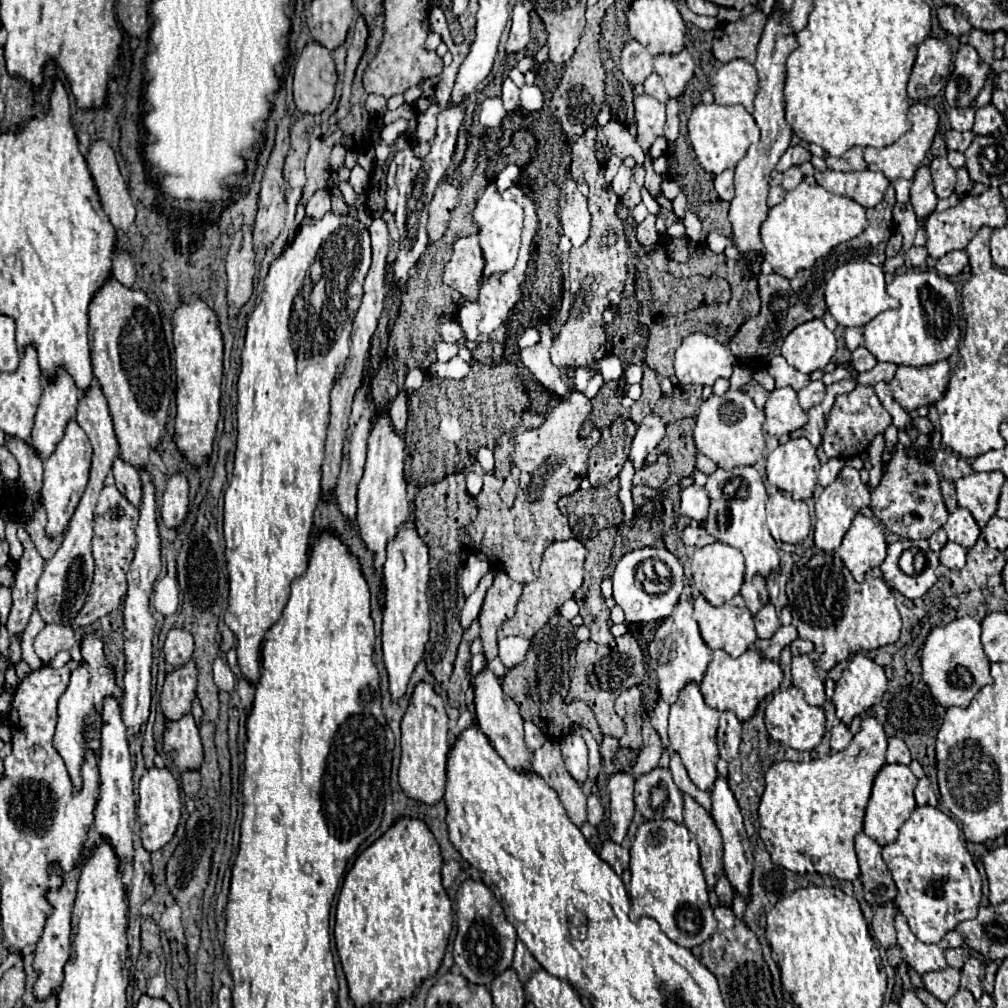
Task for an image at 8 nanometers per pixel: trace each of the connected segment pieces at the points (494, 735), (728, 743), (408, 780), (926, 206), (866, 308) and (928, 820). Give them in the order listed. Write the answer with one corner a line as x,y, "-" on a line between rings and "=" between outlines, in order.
482,670
476,676
474,684
476,684
476,688
474,688
474,708
476,708
480,730
486,734
486,738
490,740
494,750
500,754
500,758
510,768
514,768
516,772
530,772
532,770
532,764
530,764
532,752
528,750
528,746
524,742
524,728
522,728
522,718
518,714
518,706
514,704
514,700
510,700
502,692
500,680
490,670
=
730,710
722,712
718,726
718,750
720,750
720,758
724,758
726,762
738,756
740,734
742,734
742,722
736,718
736,714
=
420,682
410,698
410,706
402,718
402,764
400,764
400,788
406,796
434,806
442,800
446,790
446,760
450,752
448,742
448,716
444,712
442,698
430,684
=
920,166
916,170
916,176
912,180
912,190
910,190
910,202
914,206
918,220
924,220
934,212
938,198
934,194
934,184
928,166
=
854,259
838,266
832,278
826,284
826,306
828,312
836,318
838,324
852,328
852,326
866,326
874,316
884,310
898,308
898,300
886,294
884,270
882,266
874,266
864,259
=
918,806
900,826
898,838
882,848
884,862
898,888
896,908
906,916
914,936
926,944
940,942
962,920
978,914
982,880
966,850
966,838
958,824
934,806

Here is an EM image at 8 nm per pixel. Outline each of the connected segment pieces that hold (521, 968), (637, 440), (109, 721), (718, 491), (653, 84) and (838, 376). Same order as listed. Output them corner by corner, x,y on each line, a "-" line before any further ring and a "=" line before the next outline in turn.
522,940
516,942
516,954
514,954
514,962
512,962
512,970
518,974
518,978
522,980
522,984
528,982
528,978
540,970
540,964
534,960
534,956
530,954
530,950
522,944
=
648,414
640,422
640,426
636,430
636,436
632,440
632,450
630,450
630,460
634,462
636,470
640,470
644,466
646,454
662,442
664,432
666,432
666,424
658,414
=
106,698
102,706
102,750
100,750
100,798
94,810
94,830
114,848
116,858
120,860
120,870
124,870
124,862
134,862
132,848
132,830
136,824
136,798
132,786
132,760
126,742
126,728
122,724
120,706
114,698
=
742,466
732,470
716,468
716,472
708,476
706,492
710,496
710,514
706,518
706,530
716,540
742,550
746,558
746,578
752,578
754,574
768,576
772,570
780,568
778,546
766,526
764,504
768,496
758,470
754,470
754,466
=
652,72
652,74
644,80
644,92
650,94
650,96
654,96
654,98
658,98
660,102
666,102
666,98
668,98
668,94
666,94
666,90
664,90
664,84
662,84
662,78
660,78
656,72
=
834,368
830,372
824,372
824,378
822,382
828,386
828,384
834,384
838,380
844,380
844,378
850,378
850,372
846,368

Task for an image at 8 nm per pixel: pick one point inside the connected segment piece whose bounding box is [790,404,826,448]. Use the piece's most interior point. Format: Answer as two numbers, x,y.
814,429

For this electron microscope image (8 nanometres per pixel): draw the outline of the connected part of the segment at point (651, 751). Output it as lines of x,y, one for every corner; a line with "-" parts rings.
644,716
644,724
642,724
642,738
644,738
644,746
638,754
638,760
632,768
632,776
644,776
646,772
652,772
658,766
658,760
662,756
662,742
658,738
658,734
654,732
654,728
650,726
648,716

